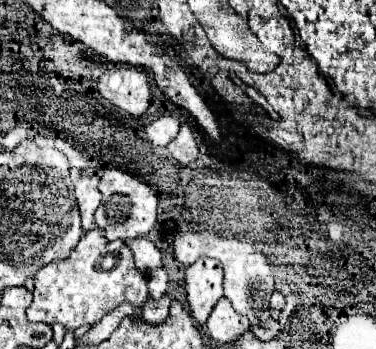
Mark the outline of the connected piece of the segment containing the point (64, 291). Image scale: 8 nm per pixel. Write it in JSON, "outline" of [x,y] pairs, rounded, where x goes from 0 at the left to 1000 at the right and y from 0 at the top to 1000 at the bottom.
{"outline":[[[266,659],[229,665],[181,739],[117,762],[90,791],[90,808],[90,865],[74,883],[74,911],[85,923],[160,923],[181,946],[202,946],[223,928],[261,928],[287,894],[309,888],[330,865],[346,865],[367,888],[367,900],[351,905],[351,923],[383,928],[372,905],[378,877],[394,860],[383,785],[356,762],[351,716],[324,688],[287,693]]]}

